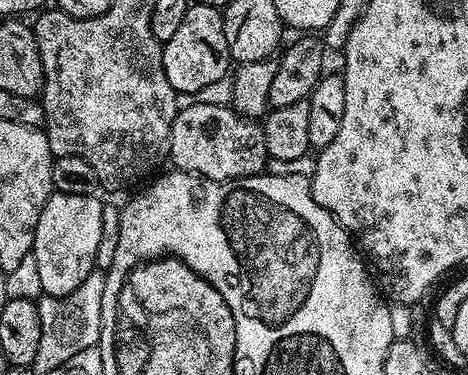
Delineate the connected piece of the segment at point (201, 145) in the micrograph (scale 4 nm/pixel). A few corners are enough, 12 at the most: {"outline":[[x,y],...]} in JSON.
{"outline":[[229,105],[178,111],[169,161],[213,182],[267,169],[264,132]]}

